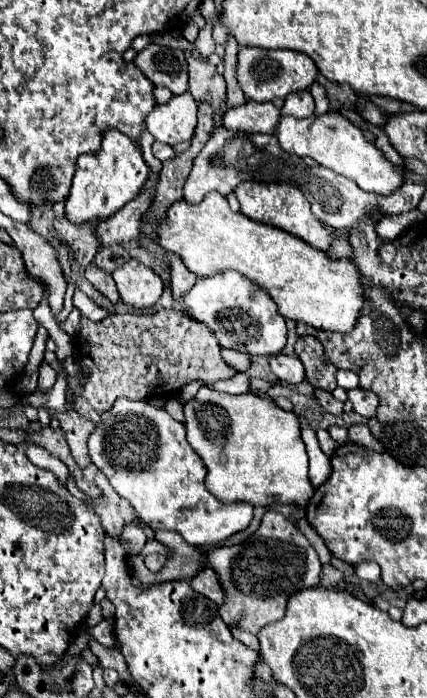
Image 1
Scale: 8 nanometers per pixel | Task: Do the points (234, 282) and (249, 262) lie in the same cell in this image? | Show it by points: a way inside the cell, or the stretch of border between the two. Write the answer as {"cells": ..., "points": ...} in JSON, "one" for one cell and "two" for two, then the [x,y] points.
{"cells":"two","points":[[198,277],[213,277],[215,274],[226,273],[227,270],[234,270],[265,287],[265,290],[269,292],[272,298]]}

